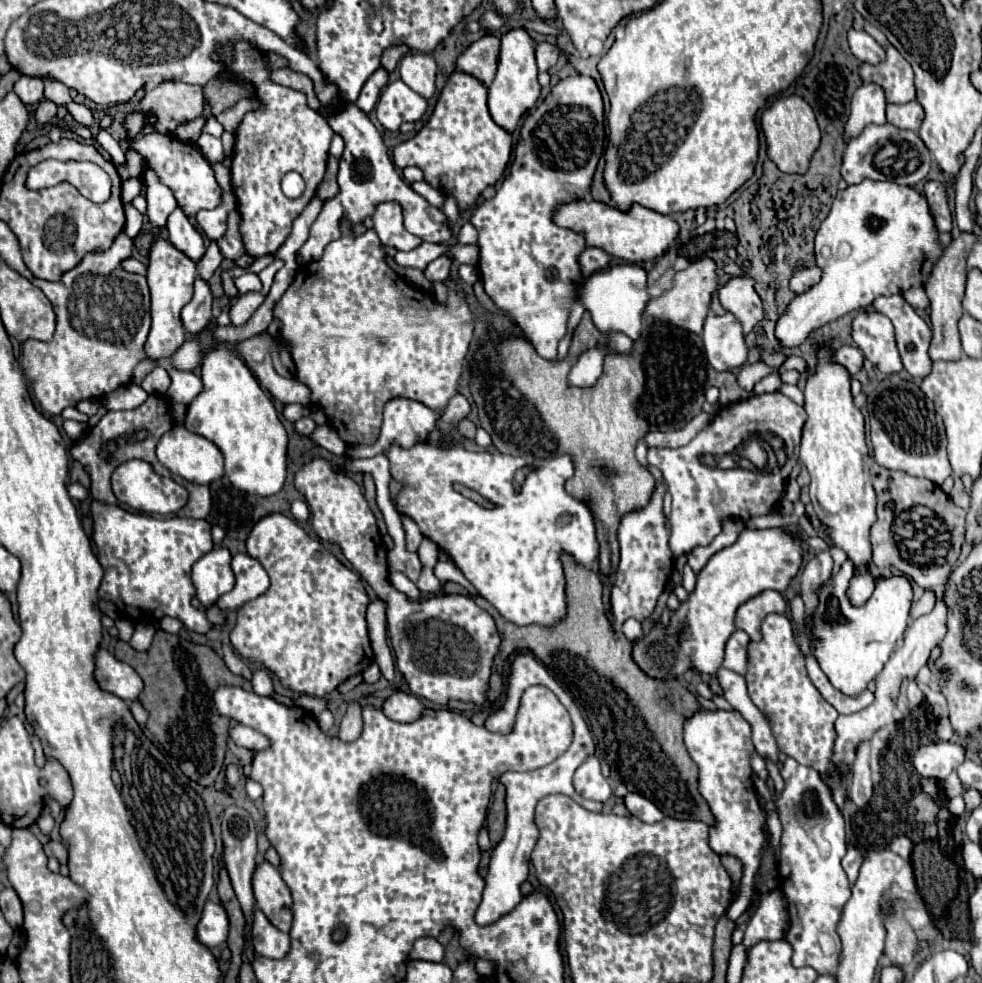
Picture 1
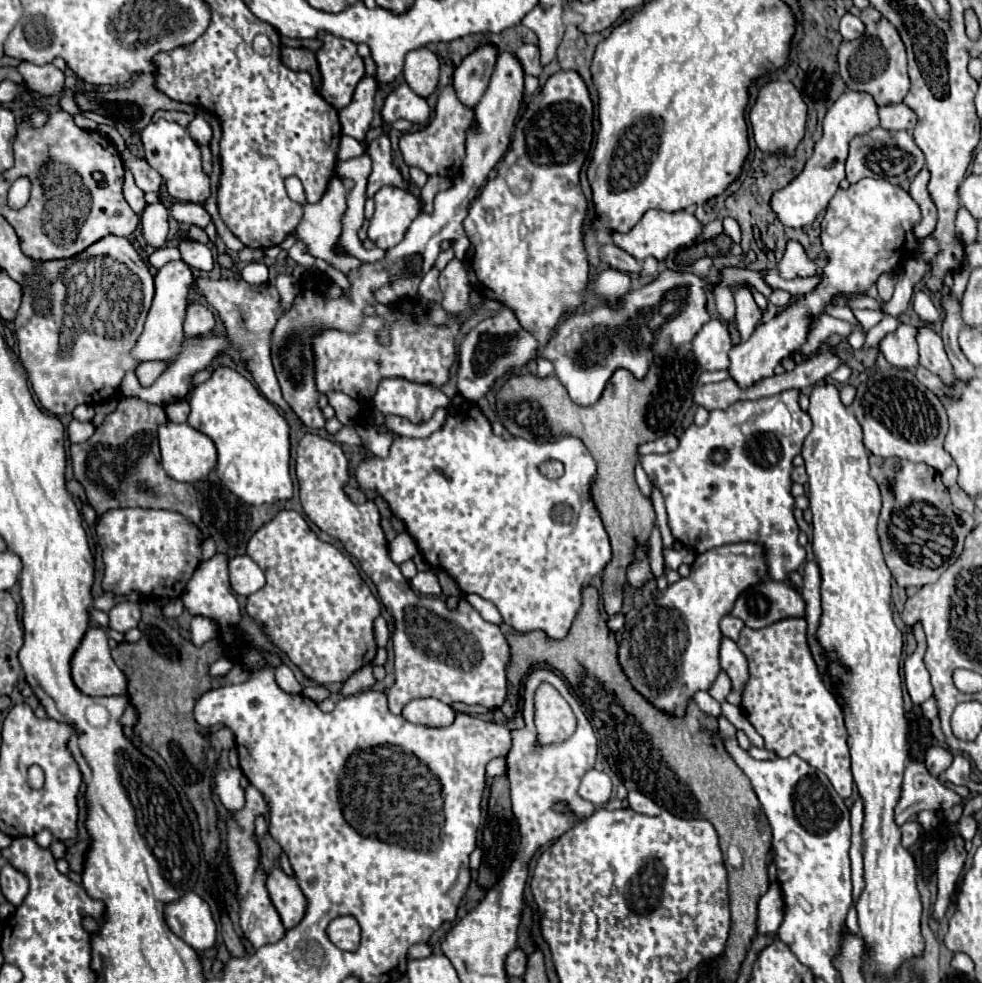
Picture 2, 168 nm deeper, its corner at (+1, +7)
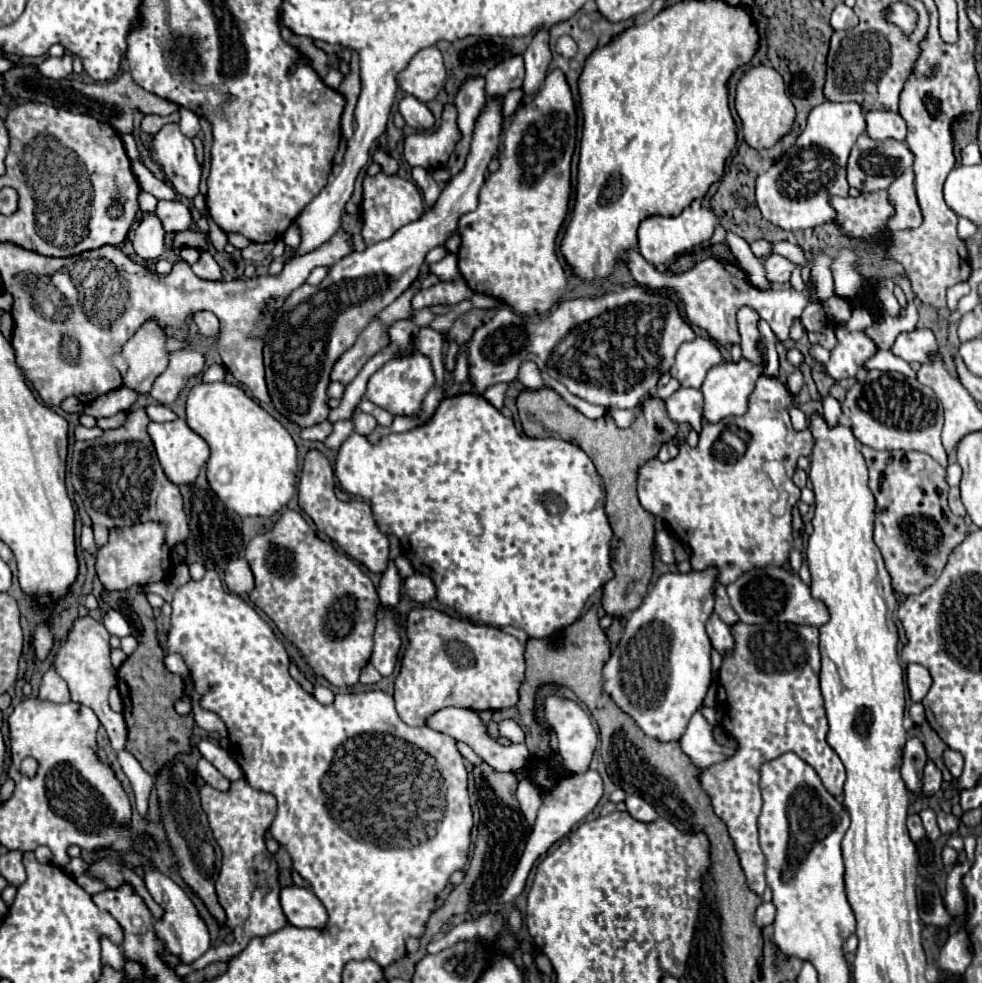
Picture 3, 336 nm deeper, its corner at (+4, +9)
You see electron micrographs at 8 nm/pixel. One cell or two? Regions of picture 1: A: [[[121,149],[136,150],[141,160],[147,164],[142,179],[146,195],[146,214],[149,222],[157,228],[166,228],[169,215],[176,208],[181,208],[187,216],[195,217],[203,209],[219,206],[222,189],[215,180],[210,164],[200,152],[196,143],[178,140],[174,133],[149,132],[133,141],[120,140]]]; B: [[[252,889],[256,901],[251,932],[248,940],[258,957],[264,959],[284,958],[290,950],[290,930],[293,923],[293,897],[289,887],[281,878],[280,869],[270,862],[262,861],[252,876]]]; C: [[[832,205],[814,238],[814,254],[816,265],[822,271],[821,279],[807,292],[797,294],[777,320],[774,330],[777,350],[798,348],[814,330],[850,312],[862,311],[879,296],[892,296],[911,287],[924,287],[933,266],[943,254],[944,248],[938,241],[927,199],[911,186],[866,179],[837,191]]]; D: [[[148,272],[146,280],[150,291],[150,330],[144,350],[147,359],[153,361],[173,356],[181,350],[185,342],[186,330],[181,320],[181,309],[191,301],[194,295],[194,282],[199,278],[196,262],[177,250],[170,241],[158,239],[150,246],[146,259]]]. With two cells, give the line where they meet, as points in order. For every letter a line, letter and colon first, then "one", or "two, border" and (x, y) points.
A: two, border (147, 168), (149, 167), (170, 190), (178, 206)
B: two, border (256, 907), (275, 926), (288, 934)
C: one
D: one

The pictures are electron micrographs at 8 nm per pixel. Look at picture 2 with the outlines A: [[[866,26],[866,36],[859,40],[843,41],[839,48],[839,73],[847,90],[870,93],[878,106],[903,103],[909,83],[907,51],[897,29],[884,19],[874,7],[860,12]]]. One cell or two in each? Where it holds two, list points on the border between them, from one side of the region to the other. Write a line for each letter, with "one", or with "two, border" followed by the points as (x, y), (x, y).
A: one

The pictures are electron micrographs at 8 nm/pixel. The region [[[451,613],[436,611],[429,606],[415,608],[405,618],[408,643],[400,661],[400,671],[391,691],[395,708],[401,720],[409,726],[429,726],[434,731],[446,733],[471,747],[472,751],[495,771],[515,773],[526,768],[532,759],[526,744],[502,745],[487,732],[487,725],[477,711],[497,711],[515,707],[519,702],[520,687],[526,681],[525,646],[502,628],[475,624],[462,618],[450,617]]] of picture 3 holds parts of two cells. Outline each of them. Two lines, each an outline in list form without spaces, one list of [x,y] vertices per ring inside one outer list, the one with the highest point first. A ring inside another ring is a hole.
[[[426,605],[415,608],[405,618],[403,628],[409,645],[400,661],[401,669],[391,694],[399,717],[409,726],[426,726],[431,715],[447,707],[475,712],[497,711],[513,708],[519,702],[520,687],[526,681],[525,646],[502,628],[475,624],[464,617],[455,619],[450,615]]]
[[[447,707],[431,715],[426,726],[431,727],[434,731],[446,733],[446,735],[456,739],[456,742],[467,743],[472,751],[475,751],[475,754],[483,761],[486,761],[495,771],[515,773],[521,768],[526,768],[528,760],[532,759],[526,744],[502,745],[501,742],[493,739],[487,732],[487,725],[485,725],[483,719],[472,709]]]

